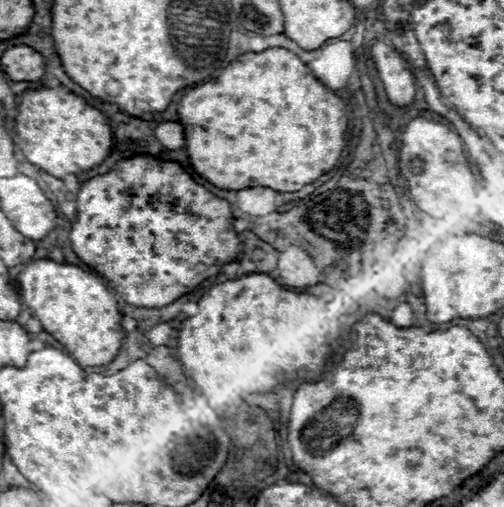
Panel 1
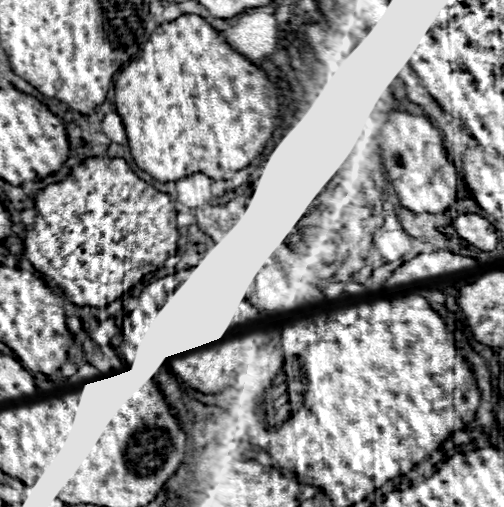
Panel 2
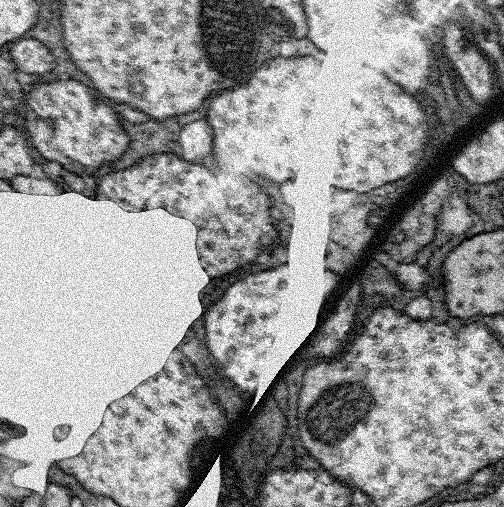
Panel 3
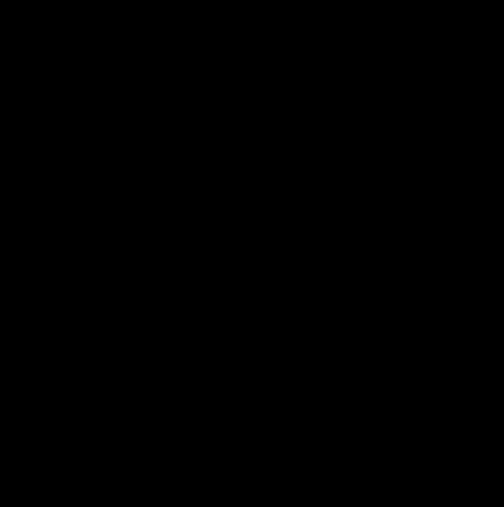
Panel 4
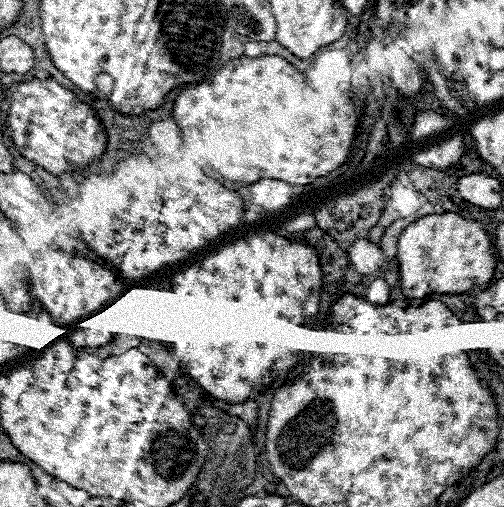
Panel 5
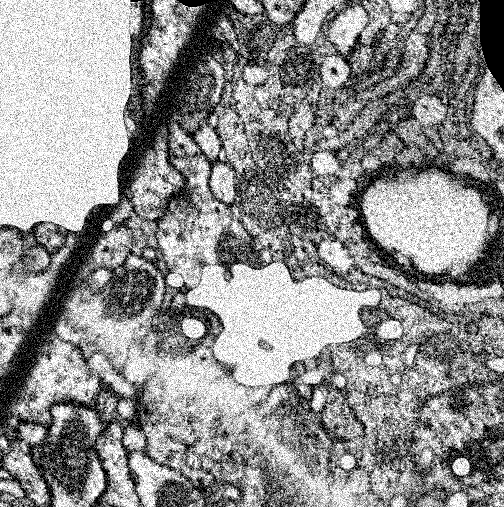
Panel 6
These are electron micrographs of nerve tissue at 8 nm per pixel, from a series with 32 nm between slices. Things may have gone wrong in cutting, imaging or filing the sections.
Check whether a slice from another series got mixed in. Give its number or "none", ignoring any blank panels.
6

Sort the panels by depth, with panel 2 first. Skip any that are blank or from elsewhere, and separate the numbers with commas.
2, 1, 5, 3

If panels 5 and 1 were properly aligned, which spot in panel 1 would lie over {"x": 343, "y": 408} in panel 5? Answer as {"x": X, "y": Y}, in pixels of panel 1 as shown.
{"x": 366, "y": 404}

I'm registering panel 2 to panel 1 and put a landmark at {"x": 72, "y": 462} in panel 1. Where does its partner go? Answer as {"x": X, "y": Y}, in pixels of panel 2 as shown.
{"x": 18, "y": 428}

